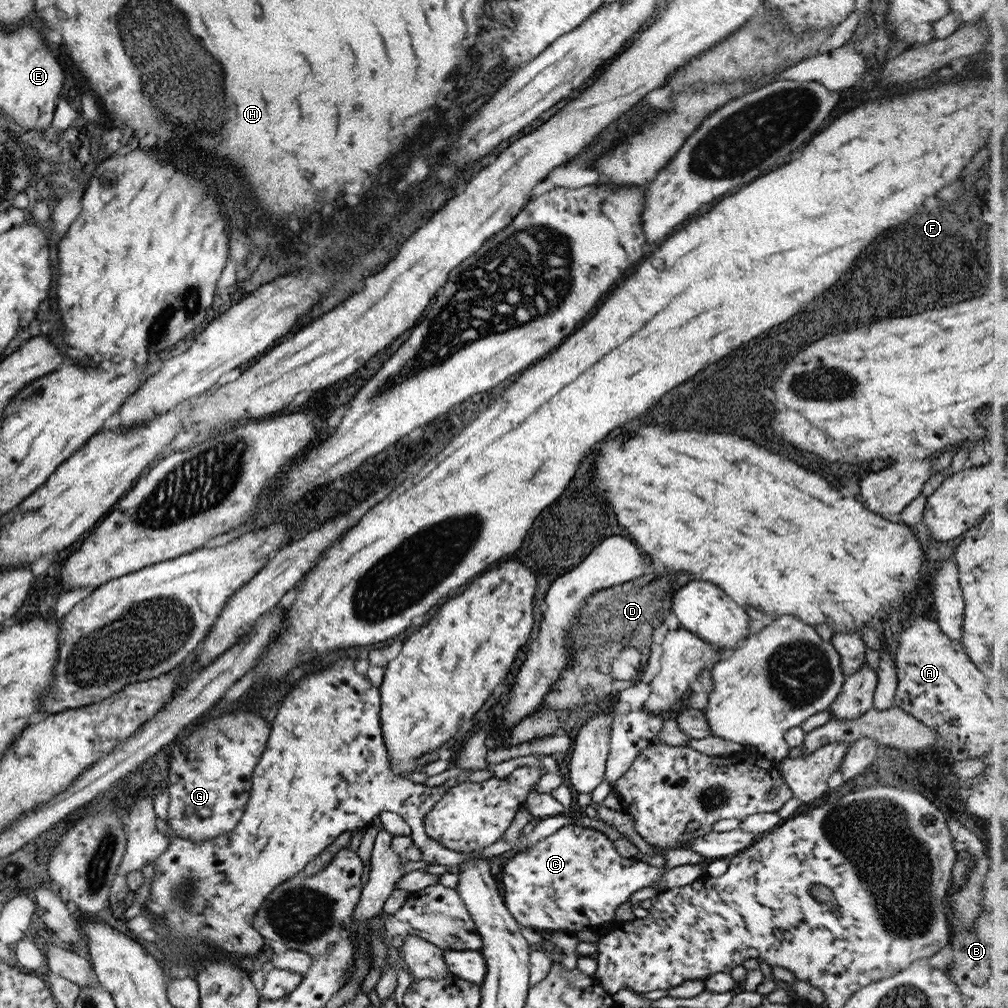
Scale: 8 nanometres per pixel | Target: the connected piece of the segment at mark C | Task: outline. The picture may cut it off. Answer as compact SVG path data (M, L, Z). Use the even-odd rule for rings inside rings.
M565 825L553 832L553 834L547 836L547 838L542 838L529 846L526 846L524 849L517 851L510 859L501 864L501 870L499 874L498 883L502 891L501 895L504 899L504 905L506 910L511 914L511 917L514 918L515 923L519 924L520 927L532 928L537 931L542 930L566 930L574 934L578 930L584 929L593 929L597 930L603 924L608 922L613 922L615 908L619 904L628 901L631 898L631 894L644 886L655 886L658 885L660 888L659 892L663 890L672 889L675 887L685 886L693 882L699 875L704 872L703 864L699 865L690 865L686 864L683 866L674 866L673 868L662 868L651 866L642 860L635 859L634 857L625 858L621 856L612 845L612 842L605 836L601 831L594 831L589 827L582 827L577 825Z

